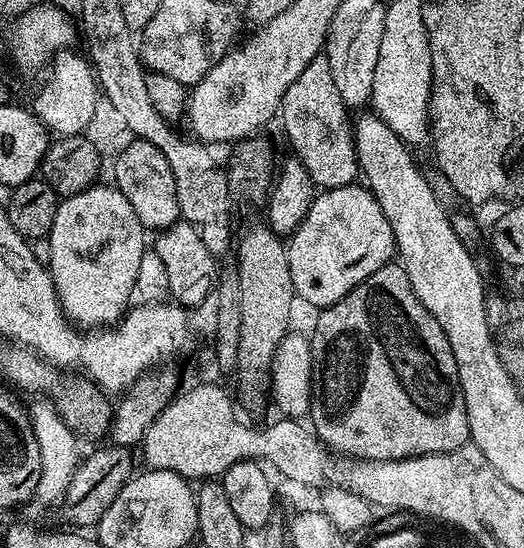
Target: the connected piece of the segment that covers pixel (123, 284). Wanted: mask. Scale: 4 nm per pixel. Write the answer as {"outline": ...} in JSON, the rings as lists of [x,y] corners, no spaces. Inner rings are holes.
{"outline":[[[97,182],[78,194],[61,199],[54,214],[54,226],[46,237],[46,245],[48,244],[46,267],[52,273],[60,308],[73,325],[84,330],[103,330],[115,325],[128,311],[130,307],[128,299],[133,299],[138,278],[138,262],[142,262],[142,254],[146,250],[144,236],[146,229],[138,222],[134,206],[126,202],[126,198],[115,186],[107,188],[104,182]]]}

